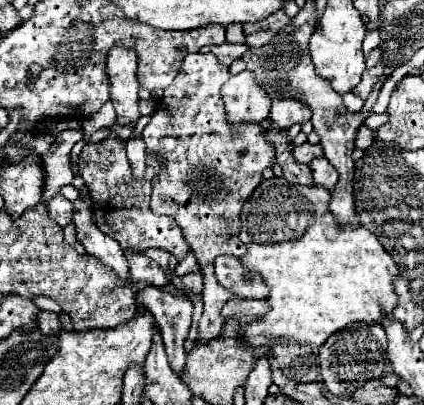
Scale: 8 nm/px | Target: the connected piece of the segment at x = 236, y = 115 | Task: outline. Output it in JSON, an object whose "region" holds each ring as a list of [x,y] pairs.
{"region":[[[252,71],[230,75],[230,79],[222,87],[222,101],[226,119],[232,125],[266,121],[272,103],[266,91],[256,85]]]}

